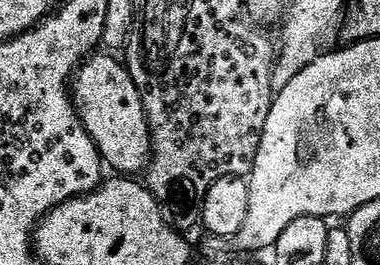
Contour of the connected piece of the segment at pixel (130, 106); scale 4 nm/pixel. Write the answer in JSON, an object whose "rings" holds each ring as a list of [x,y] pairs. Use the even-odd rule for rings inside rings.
{"rings":[[[94,53],[88,60],[81,64],[75,78],[71,83],[71,94],[73,97],[73,108],[81,118],[81,123],[87,129],[87,133],[95,141],[97,152],[101,154],[102,160],[114,167],[114,172],[125,177],[137,177],[148,168],[153,149],[153,142],[149,136],[149,122],[145,116],[145,106],[141,100],[139,89],[135,81],[129,76],[128,66],[120,63],[112,54]]]}

